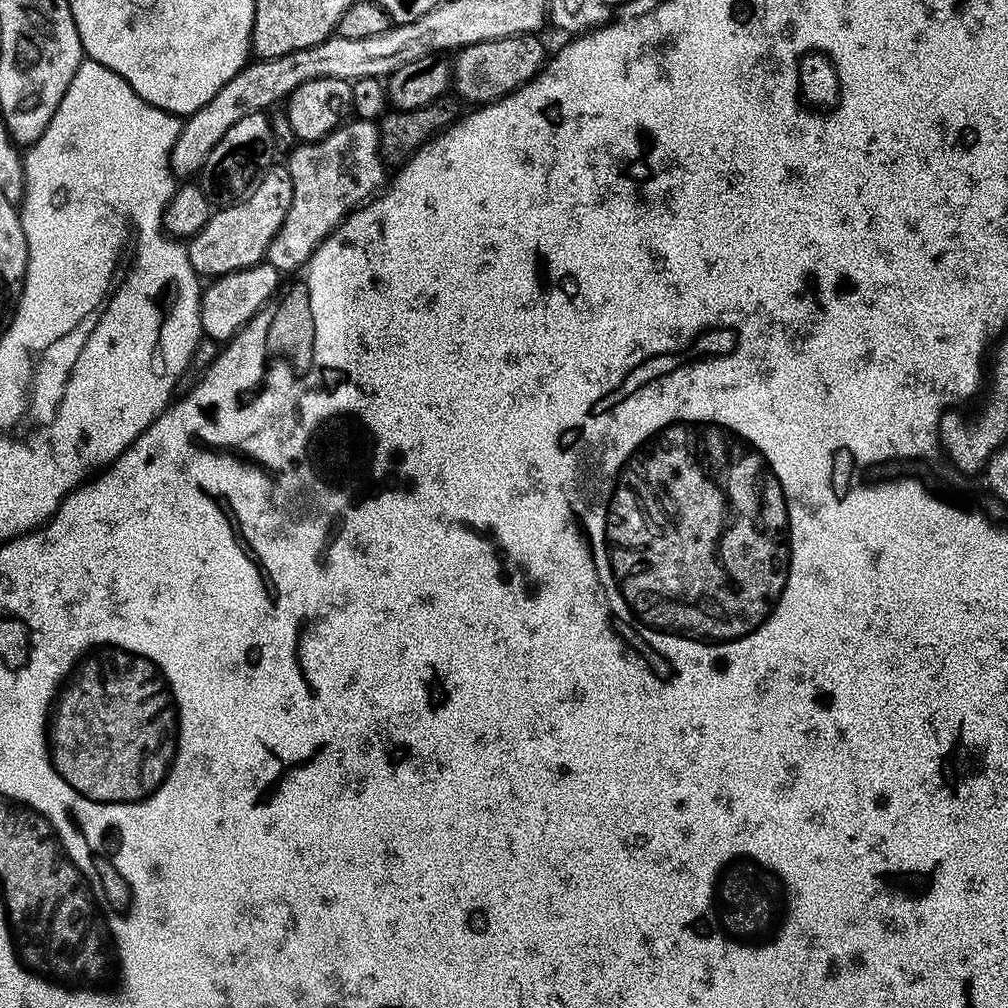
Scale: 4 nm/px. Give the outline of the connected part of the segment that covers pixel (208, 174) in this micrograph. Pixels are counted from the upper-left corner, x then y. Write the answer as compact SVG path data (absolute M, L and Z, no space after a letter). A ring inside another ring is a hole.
M264 112L246 114L246 118L234 122L234 126L230 126L230 130L222 134L222 142L218 142L214 150L210 150L202 169L202 187L209 197L221 196L221 201L231 201L257 179L261 170L273 163L272 156L274 157L274 147L269 117Z

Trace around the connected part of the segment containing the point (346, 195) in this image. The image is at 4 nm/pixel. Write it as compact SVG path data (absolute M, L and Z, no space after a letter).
M349 119L340 127L326 134L326 138L309 144L300 142L286 156L286 167L290 170L290 182L294 182L294 198L290 198L290 210L286 210L286 222L278 226L274 242L270 242L266 263L282 274L295 274L314 254L314 250L332 231L340 225L349 212L368 203L385 187L386 165L380 156L380 136L377 121Z

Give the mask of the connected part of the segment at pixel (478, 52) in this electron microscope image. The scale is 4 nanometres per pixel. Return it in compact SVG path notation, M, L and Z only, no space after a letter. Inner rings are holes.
M536 34L515 35L474 42L460 48L452 60L451 87L455 95L461 101L469 100L469 105L483 106L509 96L514 90L533 80L546 63L544 44L539 38Z

